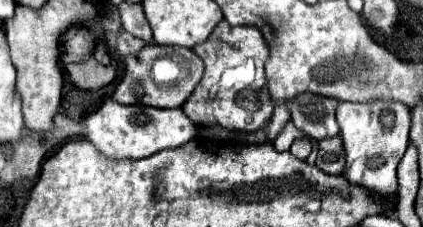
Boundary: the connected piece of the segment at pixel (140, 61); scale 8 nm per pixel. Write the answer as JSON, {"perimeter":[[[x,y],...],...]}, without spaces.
{"perimeter":[[[146,45],[136,55],[126,57],[126,73],[116,87],[112,99],[122,105],[150,105],[160,109],[182,107],[204,73],[202,59],[186,47]]]}

